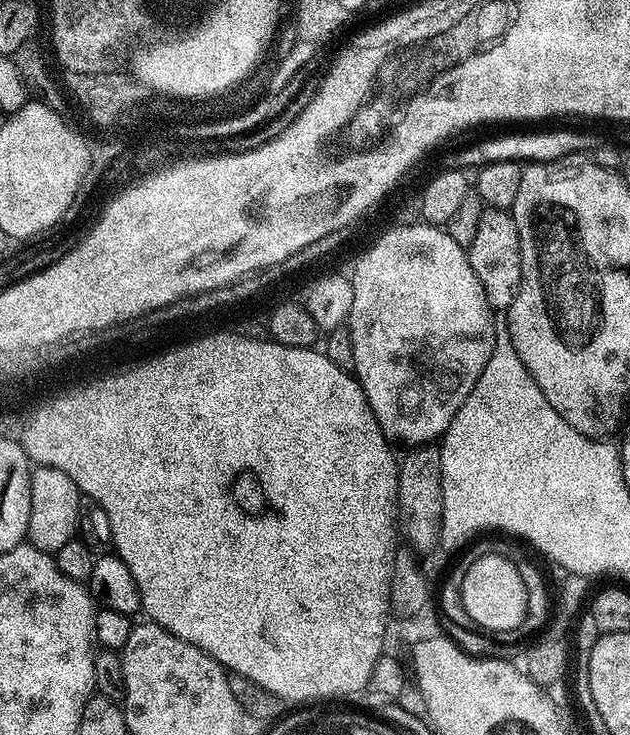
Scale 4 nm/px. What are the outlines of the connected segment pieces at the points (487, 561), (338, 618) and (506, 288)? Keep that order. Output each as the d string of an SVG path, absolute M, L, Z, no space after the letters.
M489 554L478 558L462 579L461 594L473 625L488 634L515 633L528 612L526 586L522 586L520 565L516 560L507 560L504 556Z
M215 332L212 336L202 338L194 348L185 348L180 345L179 350L164 356L160 364L148 364L148 368L132 372L132 376L120 376L120 380L108 380L108 384L96 384L92 392L76 392L76 396L68 396L68 400L56 400L52 408L44 408L44 412L40 412L40 420L32 424L32 436L27 438L28 459L33 465L45 464L62 470L64 474L70 474L70 478L78 486L80 493L87 499L89 496L95 507L106 510L110 518L111 547L115 555L120 556L122 562L126 562L130 574L134 574L134 582L138 582L140 591L140 606L143 615L148 615L145 617L151 623L162 626L170 634L198 646L198 650L213 656L229 673L250 678L250 682L263 688L268 684L361 684L364 689L367 689L371 672L385 651L384 635L388 632L388 618L390 619L392 607L390 600L392 567L396 561L398 547L398 541L396 541L398 478L400 477L398 460L397 457L392 457L393 445L382 434L382 426L378 426L378 418L374 418L374 410L370 410L370 402L362 390L360 381L347 367L346 369L339 368L330 357L316 351L315 347L287 348L286 345L277 344L272 340L255 340L222 332Z
M489 207L481 214L475 231L474 240L466 248L468 261L482 282L488 304L493 310L507 310L518 294L522 282L522 258L520 257L520 235L511 211Z

